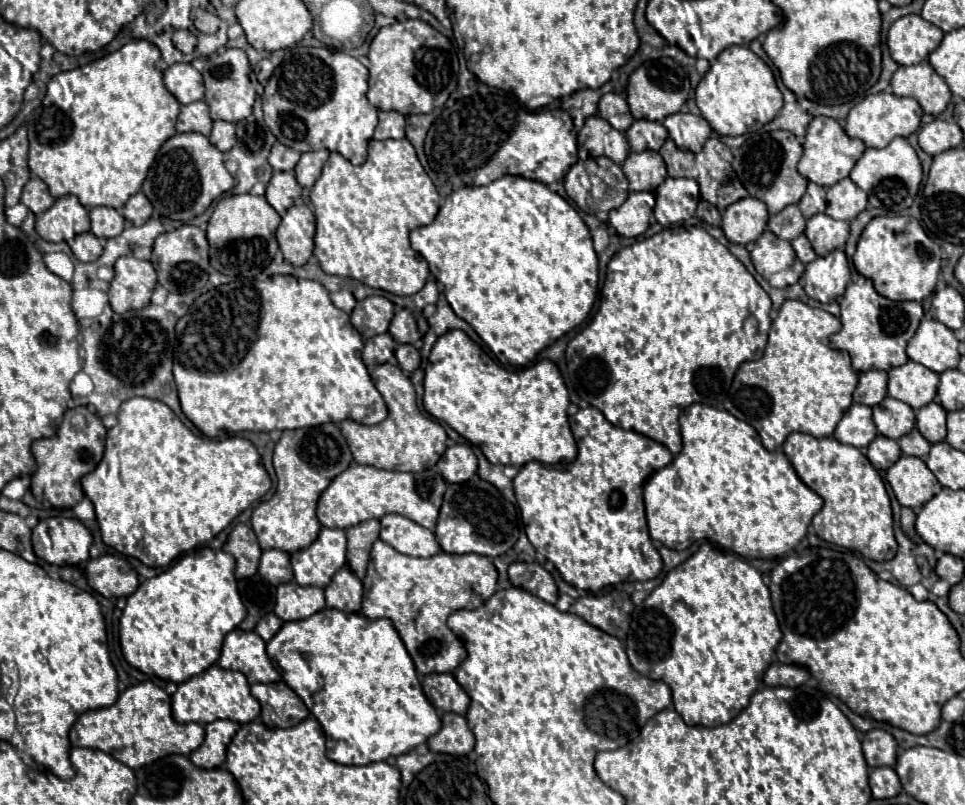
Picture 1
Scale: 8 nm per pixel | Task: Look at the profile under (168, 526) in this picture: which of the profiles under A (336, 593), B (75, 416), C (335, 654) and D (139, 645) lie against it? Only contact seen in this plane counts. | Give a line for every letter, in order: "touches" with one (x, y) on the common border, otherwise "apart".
A: apart
B: touches (96, 466)
C: apart
D: touches (188, 552)

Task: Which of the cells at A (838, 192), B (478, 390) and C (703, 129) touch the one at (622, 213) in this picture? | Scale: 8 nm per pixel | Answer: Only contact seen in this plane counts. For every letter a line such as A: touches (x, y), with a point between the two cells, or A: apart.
A: apart
B: apart
C: apart

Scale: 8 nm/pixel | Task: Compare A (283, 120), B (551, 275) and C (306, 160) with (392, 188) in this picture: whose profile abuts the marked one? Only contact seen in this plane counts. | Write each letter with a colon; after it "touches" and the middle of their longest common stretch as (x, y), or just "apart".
A: touches (348, 159)
B: touches (419, 227)
C: touches (321, 171)

